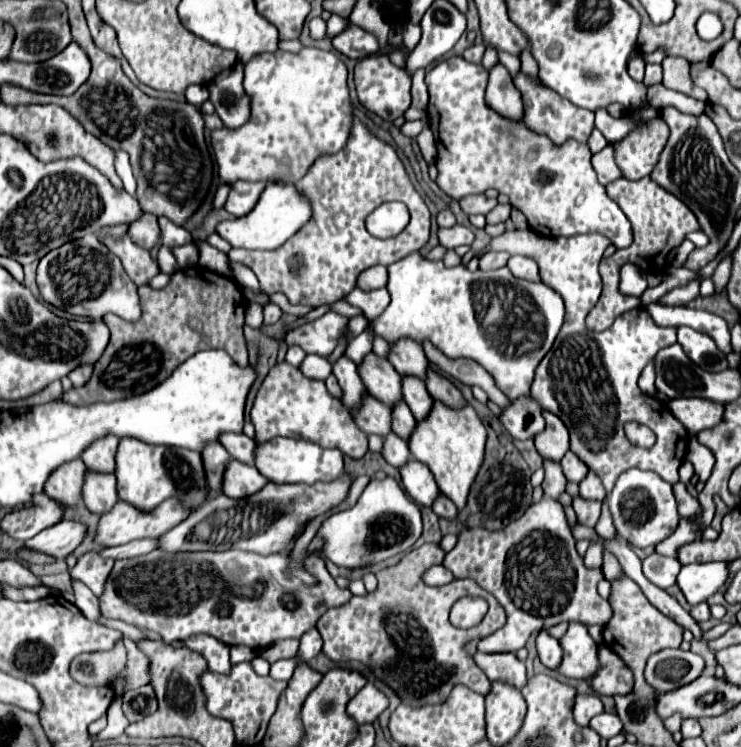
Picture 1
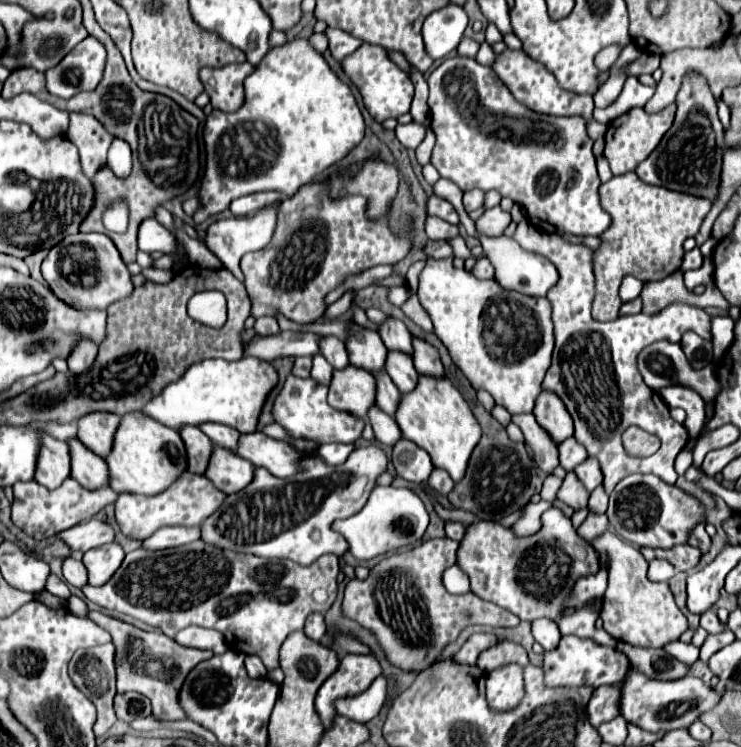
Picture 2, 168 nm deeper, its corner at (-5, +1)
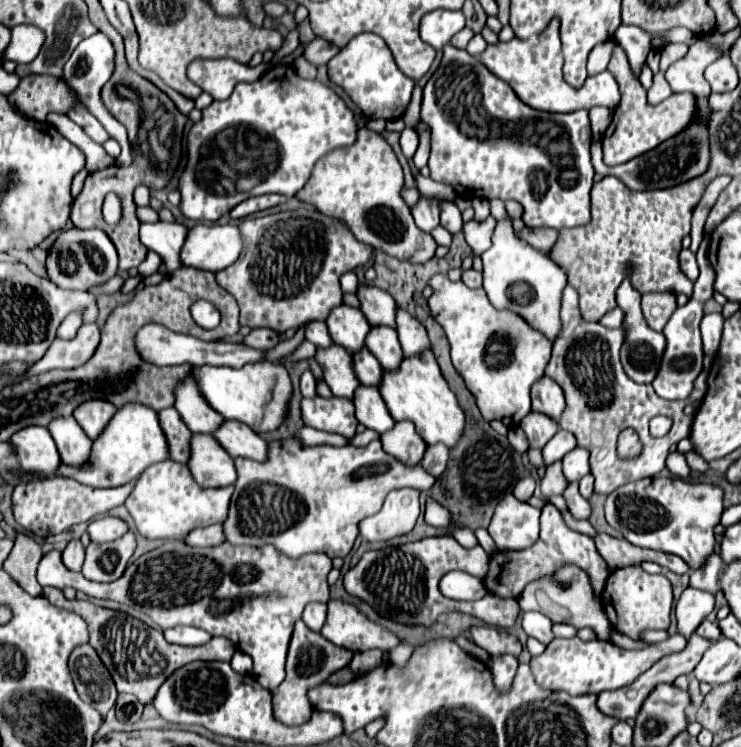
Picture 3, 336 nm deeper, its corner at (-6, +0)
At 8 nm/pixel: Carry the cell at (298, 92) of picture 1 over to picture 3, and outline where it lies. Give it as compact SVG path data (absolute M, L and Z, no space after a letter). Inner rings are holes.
M272 66L260 80L256 82L240 82L232 96L228 100L222 100L222 102L212 102L208 108L202 110L202 120L196 122L190 132L188 132L188 162L180 174L180 184L178 184L178 190L180 190L180 212L190 218L190 220L196 220L196 222L216 222L220 216L228 214L236 204L248 200L248 196L262 196L262 194L284 194L284 196L294 196L310 178L310 172L314 168L314 164L324 156L328 154L330 150L336 150L336 148L342 148L342 146L350 146L354 140L356 140L356 132L358 132L358 126L356 126L356 120L354 120L354 114L352 110L344 104L344 100L334 92L330 90L328 86L324 86L322 82L318 80L304 80L300 76L296 76L294 68L292 66Z

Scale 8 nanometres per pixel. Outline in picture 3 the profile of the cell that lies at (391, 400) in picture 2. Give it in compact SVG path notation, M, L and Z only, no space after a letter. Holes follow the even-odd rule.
M368 348L354 352L352 360L354 360L352 368L356 370L356 378L360 380L360 384L364 384L364 386L378 386L380 384L382 368L380 368L380 362L376 360L376 356L372 356L372 352L368 352Z

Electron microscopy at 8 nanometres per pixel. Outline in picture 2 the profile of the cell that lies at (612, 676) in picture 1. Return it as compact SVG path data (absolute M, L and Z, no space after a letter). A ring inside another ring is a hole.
M635 667L627 671L619 687L621 687L621 701L619 701L621 715L629 723L639 725L645 731L671 731L671 729L689 727L695 719L711 711L723 699L723 691L713 689L711 685L703 683L693 675L685 675L683 679L663 683L663 681L647 679Z

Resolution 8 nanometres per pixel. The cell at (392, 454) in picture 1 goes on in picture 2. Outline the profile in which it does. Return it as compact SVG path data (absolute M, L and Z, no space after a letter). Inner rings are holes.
M375 407L375 411L371 411L369 415L369 423L373 425L373 431L375 431L375 439L381 443L381 445L387 445L387 447L393 447L403 435L399 431L399 425L393 417L389 415L383 415L383 411L379 411Z

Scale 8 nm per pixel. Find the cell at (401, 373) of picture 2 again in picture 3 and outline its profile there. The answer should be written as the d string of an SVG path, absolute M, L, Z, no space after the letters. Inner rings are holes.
M372 326L366 336L366 348L378 358L384 370L396 370L402 360L400 342L396 340L394 328Z

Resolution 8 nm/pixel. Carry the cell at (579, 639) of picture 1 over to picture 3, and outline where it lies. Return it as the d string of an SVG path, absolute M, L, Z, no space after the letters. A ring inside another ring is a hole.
M680 634L668 636L664 642L648 644L642 650L624 650L604 640L582 642L580 638L568 638L568 640L554 638L540 656L530 660L530 668L536 682L546 690L564 690L572 696L600 694L604 690L618 690L618 688L630 686L654 662L658 662L668 654L680 652L684 644L686 644L684 636Z

